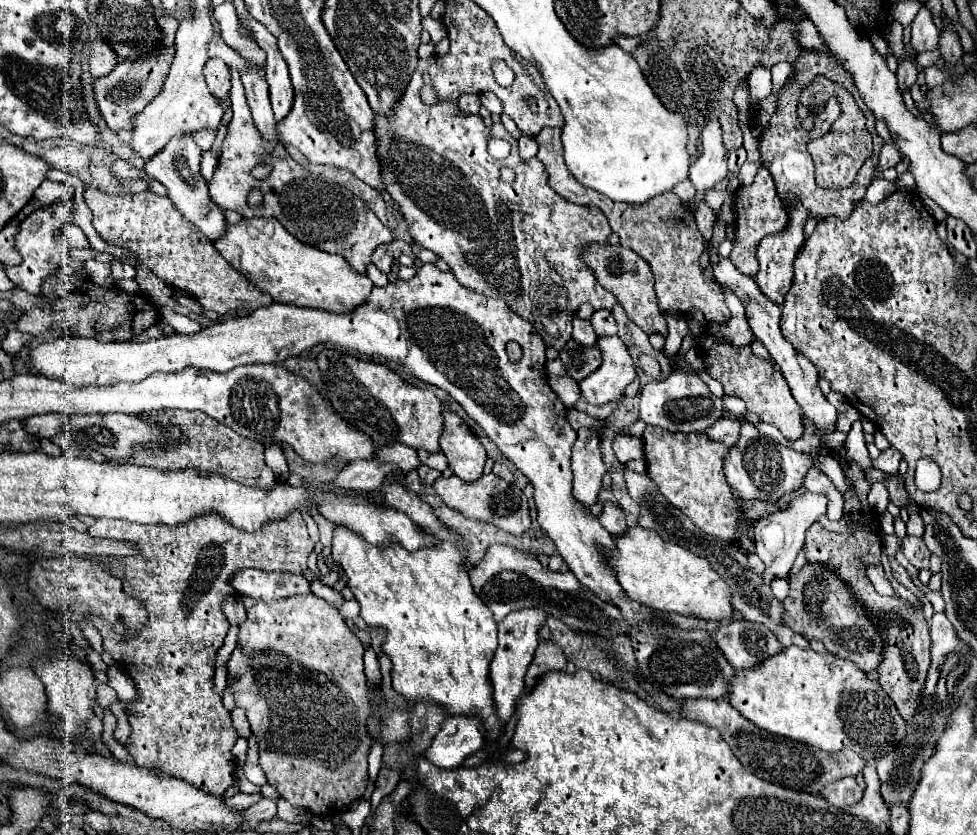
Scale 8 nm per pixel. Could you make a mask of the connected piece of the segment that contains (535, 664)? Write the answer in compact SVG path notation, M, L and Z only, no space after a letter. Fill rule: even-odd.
M540 639L538 649L534 653L534 659L528 667L526 673L526 691L532 689L532 685L536 683L536 677L540 677L540 673L548 673L548 671L564 671L566 665L566 655L562 653L560 645L552 639Z

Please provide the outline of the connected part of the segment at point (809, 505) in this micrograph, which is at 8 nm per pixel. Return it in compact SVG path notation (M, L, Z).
M806 493L802 497L796 497L788 503L788 509L780 511L780 513L774 513L774 515L768 515L764 517L762 521L758 521L754 525L754 539L756 539L756 555L764 561L766 569L764 573L760 575L764 579L766 585L772 583L772 579L778 579L778 577L788 577L788 571L796 559L796 555L800 553L802 545L804 545L804 533L806 529L818 521L820 515L824 515L826 511L826 499L822 495L816 495L816 493Z

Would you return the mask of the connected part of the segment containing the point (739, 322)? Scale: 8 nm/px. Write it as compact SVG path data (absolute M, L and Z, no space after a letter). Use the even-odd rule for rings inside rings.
M724 293L726 295L726 305L732 311L732 319L726 325L718 325L718 323L710 323L708 331L716 333L716 335L724 335L726 339L730 339L734 345L744 347L750 345L754 341L754 335L744 319L744 307L738 301L738 297L734 293Z

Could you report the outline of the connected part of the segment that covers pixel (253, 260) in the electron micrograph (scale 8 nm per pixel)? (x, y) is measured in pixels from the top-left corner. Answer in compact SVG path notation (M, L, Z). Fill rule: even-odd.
M254 217L242 219L236 225L226 223L224 235L214 239L212 245L220 257L224 257L238 273L248 277L252 285L268 293L276 303L346 313L364 303L372 291L368 277L352 273L340 255L324 253L298 241L280 225L280 221L274 219Z

